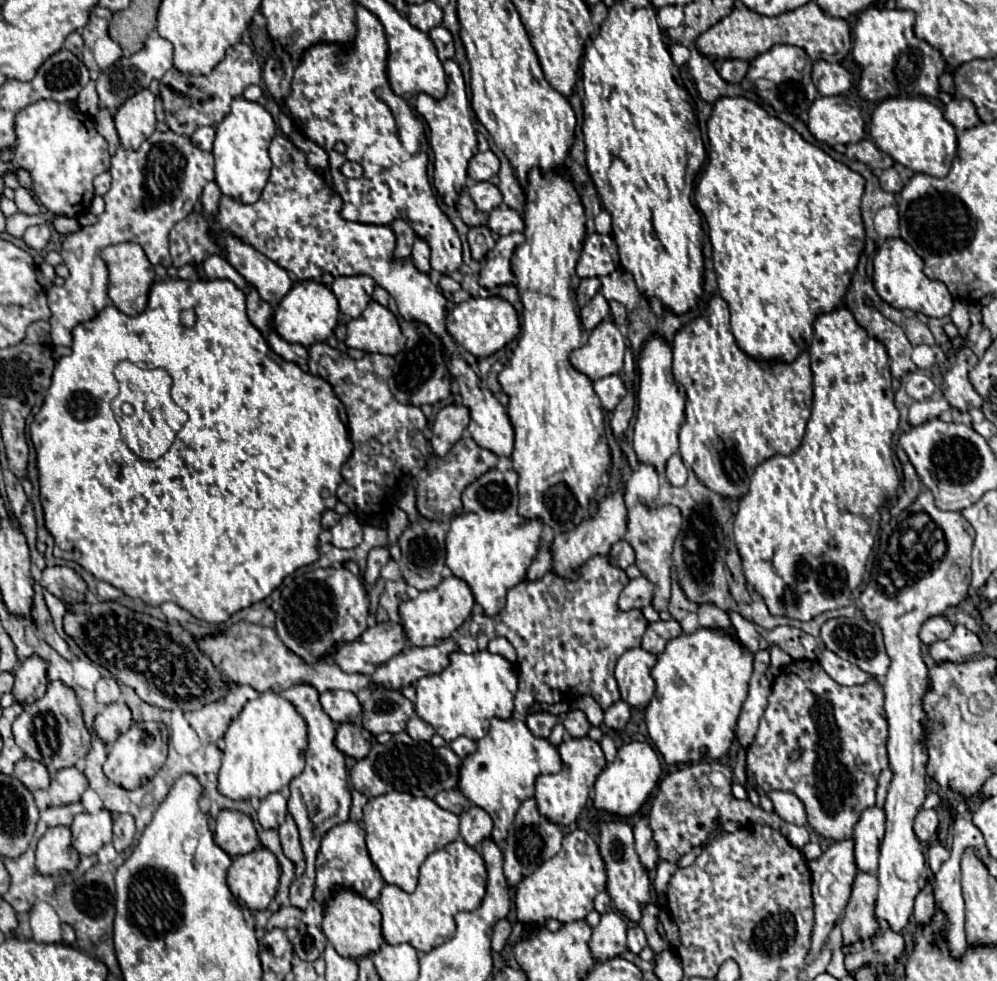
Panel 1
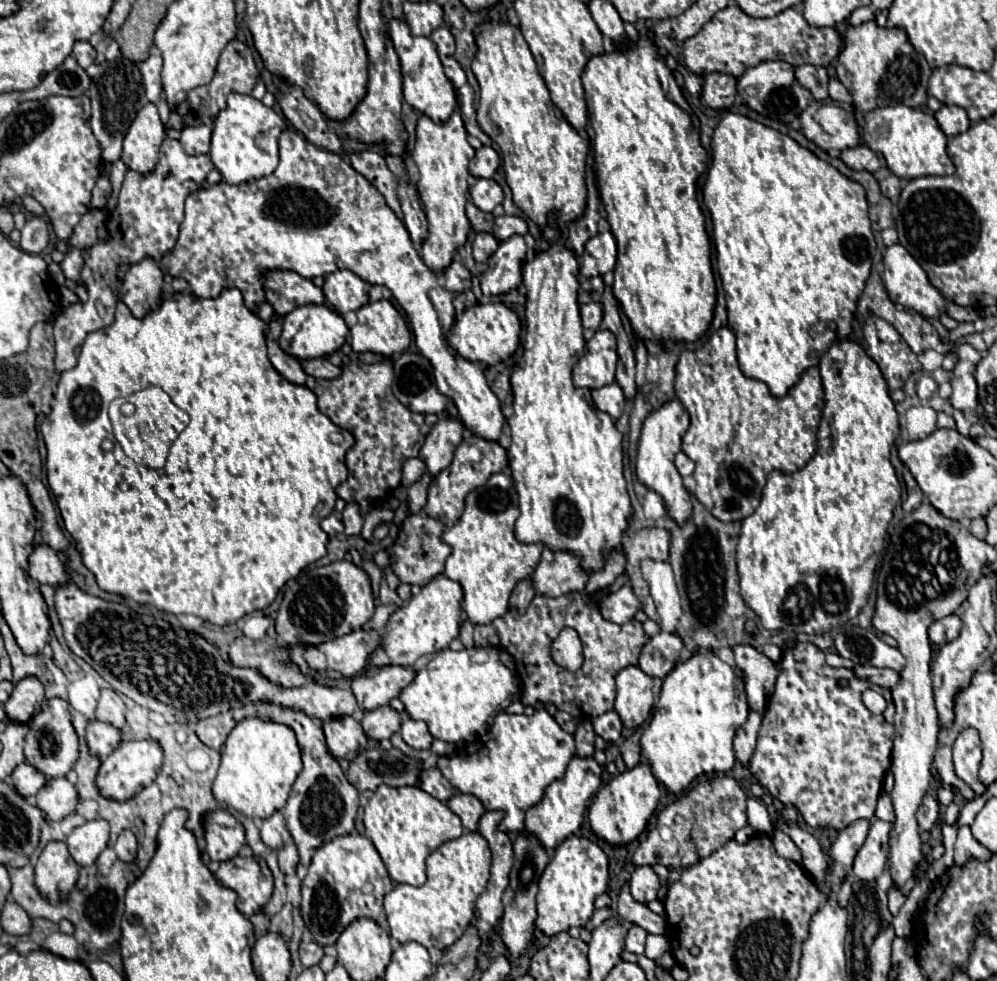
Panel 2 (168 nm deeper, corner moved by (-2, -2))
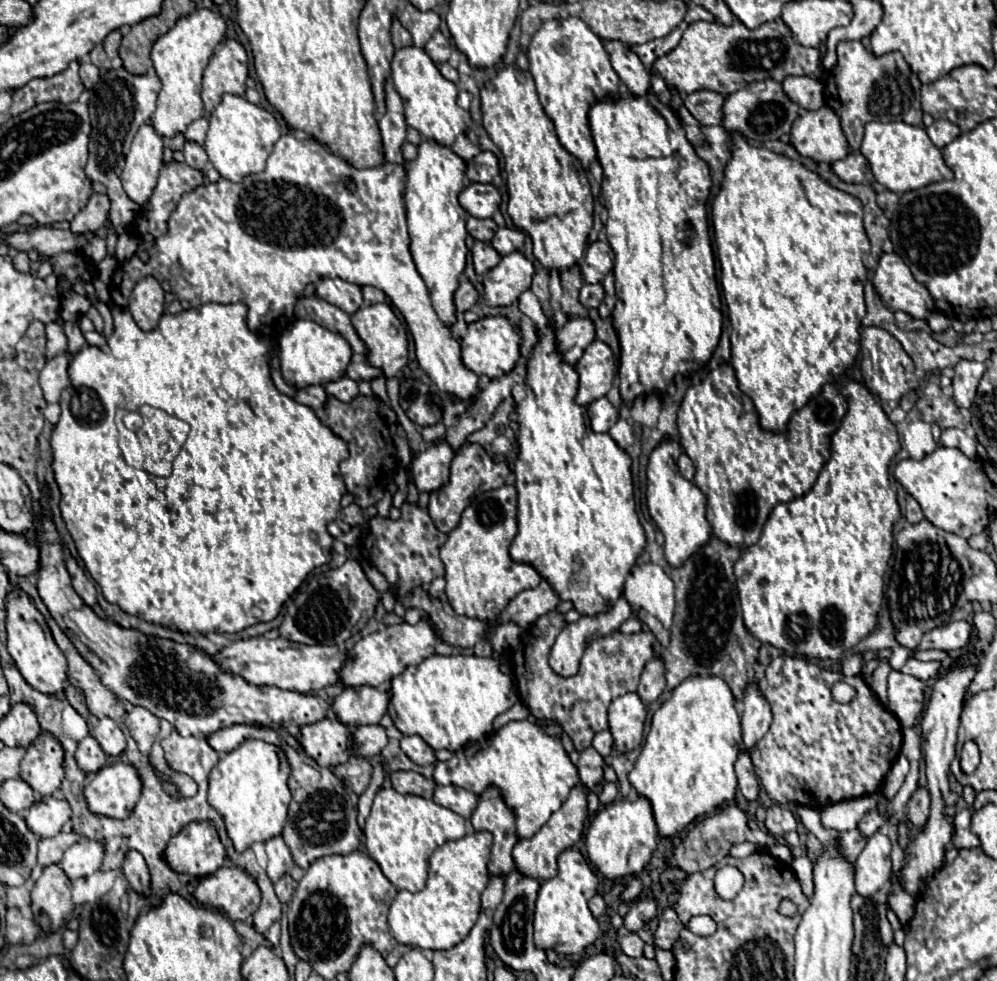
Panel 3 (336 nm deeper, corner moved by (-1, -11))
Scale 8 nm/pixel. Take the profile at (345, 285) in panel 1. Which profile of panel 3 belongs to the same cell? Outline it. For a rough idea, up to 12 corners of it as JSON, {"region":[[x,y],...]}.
{"region":[[340,278],[316,284],[316,296],[354,314],[360,286]]}

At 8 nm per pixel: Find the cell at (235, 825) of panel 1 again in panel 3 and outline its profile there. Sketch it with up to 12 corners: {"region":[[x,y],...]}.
{"region":[[192,822],[168,842],[168,864],[192,880],[224,862],[210,822]]}

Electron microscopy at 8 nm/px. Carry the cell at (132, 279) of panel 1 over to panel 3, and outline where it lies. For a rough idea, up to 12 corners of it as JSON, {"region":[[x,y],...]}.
{"region":[[142,278],[130,296],[130,314],[154,330],[164,314],[164,290]]}

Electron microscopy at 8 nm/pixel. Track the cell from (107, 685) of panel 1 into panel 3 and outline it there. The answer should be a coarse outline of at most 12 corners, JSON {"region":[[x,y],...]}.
{"region":[[110,718],[98,720],[92,736],[108,756],[120,756],[126,740]]}

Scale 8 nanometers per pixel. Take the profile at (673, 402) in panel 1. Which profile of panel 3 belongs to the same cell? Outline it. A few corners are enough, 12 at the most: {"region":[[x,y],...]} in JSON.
{"region":[[680,446],[648,462],[648,510],[680,568],[712,536],[706,496],[680,476]]}

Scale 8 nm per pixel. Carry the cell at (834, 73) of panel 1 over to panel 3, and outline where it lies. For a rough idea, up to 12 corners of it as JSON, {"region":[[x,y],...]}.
{"region":[[786,76],[786,96],[806,110],[824,104],[824,88],[810,76]]}

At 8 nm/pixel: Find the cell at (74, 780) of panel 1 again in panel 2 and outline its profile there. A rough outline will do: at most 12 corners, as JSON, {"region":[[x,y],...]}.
{"region":[[65,777],[49,779],[37,807],[59,821],[73,813],[77,789]]}

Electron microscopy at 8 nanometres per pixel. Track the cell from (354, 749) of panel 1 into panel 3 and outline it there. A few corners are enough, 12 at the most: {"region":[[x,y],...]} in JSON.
{"region":[[336,718],[306,724],[296,734],[318,766],[352,756],[352,734]]}

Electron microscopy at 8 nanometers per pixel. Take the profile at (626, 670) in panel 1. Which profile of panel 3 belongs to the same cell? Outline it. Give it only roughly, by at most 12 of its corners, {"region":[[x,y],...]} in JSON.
{"region":[[630,692],[608,706],[620,754],[640,746],[646,706]]}

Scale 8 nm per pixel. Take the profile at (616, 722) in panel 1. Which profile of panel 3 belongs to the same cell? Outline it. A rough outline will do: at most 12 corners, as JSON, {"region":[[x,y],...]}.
{"region":[[608,730],[598,732],[592,740],[594,748],[604,758],[612,752],[612,736]]}

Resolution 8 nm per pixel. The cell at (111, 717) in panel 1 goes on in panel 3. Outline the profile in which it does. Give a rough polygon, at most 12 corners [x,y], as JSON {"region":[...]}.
{"region":[[92,736],[80,740],[76,764],[88,776],[106,766],[106,754]]}

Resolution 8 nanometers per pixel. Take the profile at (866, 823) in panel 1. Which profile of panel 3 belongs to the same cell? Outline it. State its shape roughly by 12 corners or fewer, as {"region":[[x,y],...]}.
{"region":[[880,832],[856,860],[856,892],[890,880],[890,838]]}

